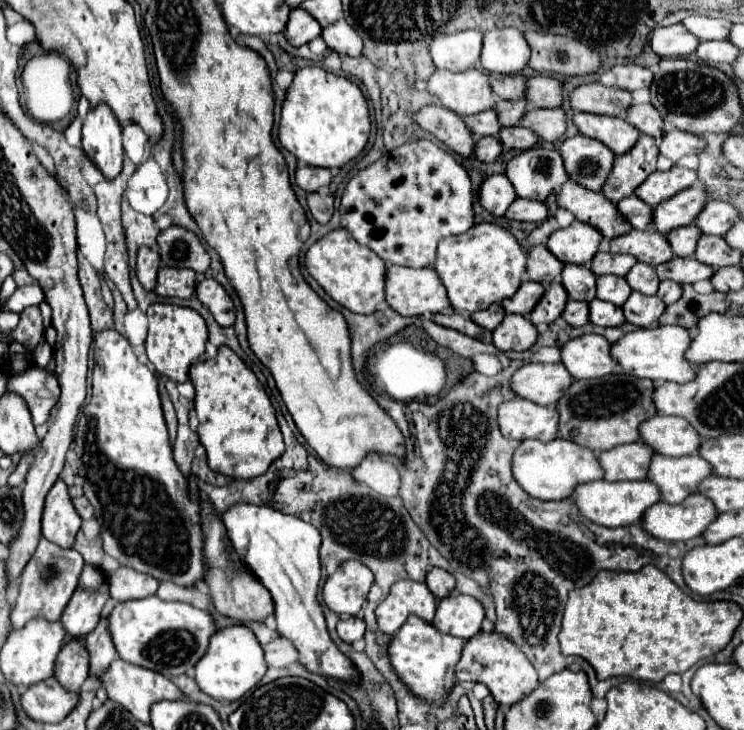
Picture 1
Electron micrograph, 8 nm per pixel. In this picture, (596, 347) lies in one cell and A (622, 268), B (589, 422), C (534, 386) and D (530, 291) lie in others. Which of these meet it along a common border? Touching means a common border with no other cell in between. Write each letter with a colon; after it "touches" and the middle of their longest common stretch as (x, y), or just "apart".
A: apart
B: touches (596, 378)
C: touches (568, 370)
D: apart

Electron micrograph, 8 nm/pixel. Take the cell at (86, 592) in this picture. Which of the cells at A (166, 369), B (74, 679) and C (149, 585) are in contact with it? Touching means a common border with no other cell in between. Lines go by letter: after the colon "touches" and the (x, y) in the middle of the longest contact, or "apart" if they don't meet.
A: apart
B: touches (74, 638)
C: touches (106, 585)

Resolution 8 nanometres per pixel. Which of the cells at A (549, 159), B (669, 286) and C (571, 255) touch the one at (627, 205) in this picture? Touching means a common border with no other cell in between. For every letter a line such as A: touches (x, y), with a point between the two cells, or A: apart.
A: apart
B: apart
C: apart

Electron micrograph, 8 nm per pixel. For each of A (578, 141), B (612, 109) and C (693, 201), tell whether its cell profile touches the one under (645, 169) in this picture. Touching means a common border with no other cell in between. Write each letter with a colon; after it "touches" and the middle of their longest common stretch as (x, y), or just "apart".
A: touches (610, 173)
B: apart
C: apart

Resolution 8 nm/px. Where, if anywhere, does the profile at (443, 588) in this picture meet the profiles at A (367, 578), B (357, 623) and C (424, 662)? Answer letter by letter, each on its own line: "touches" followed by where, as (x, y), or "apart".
A: apart
B: apart
C: apart

